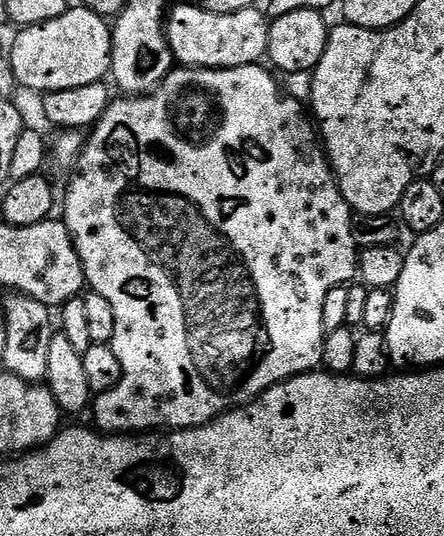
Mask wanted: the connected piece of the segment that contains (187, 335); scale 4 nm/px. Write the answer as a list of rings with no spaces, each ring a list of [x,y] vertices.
[[[257,63],[246,67],[234,67],[233,69],[193,69],[191,67],[176,67],[172,72],[164,76],[164,81],[153,93],[146,93],[142,97],[131,95],[121,96],[113,100],[108,110],[102,115],[102,119],[92,126],[87,134],[84,149],[80,158],[74,163],[76,174],[68,181],[68,194],[63,194],[62,220],[70,231],[72,243],[78,253],[78,259],[82,263],[82,271],[87,288],[93,293],[102,295],[106,303],[110,303],[110,311],[114,311],[114,327],[112,328],[112,340],[110,342],[114,356],[118,358],[118,367],[121,375],[118,383],[105,393],[95,394],[90,405],[90,414],[96,420],[95,428],[104,435],[144,435],[149,431],[175,431],[178,429],[197,429],[199,425],[210,423],[215,417],[220,417],[229,409],[248,404],[254,398],[262,396],[270,387],[274,387],[283,381],[289,381],[303,373],[311,373],[319,370],[324,364],[324,338],[326,336],[322,327],[322,303],[326,303],[326,295],[337,287],[344,287],[357,276],[356,263],[358,250],[352,234],[352,208],[346,203],[346,199],[340,190],[340,184],[336,182],[336,174],[332,172],[332,165],[328,162],[328,154],[322,148],[322,142],[318,136],[317,126],[313,118],[288,93],[280,90],[280,85],[264,70],[263,64]]]

